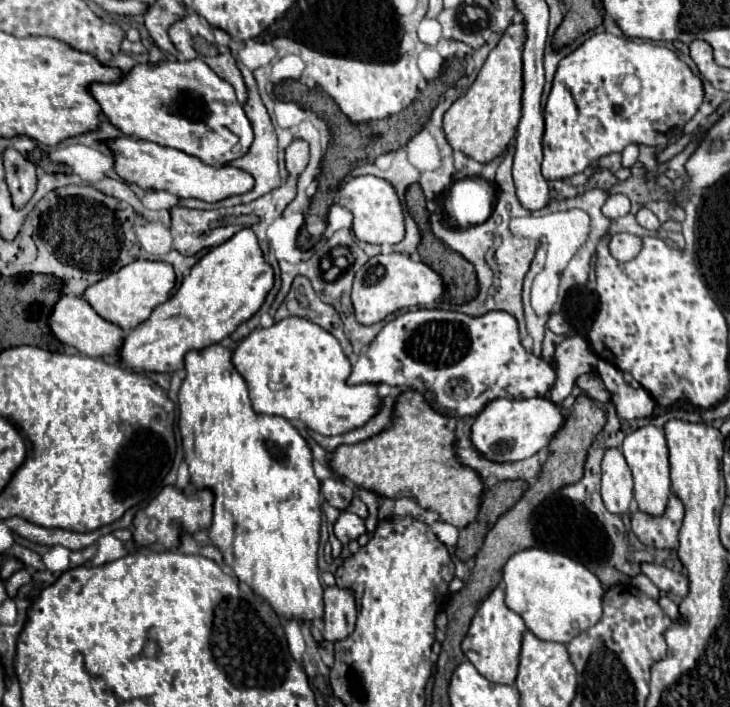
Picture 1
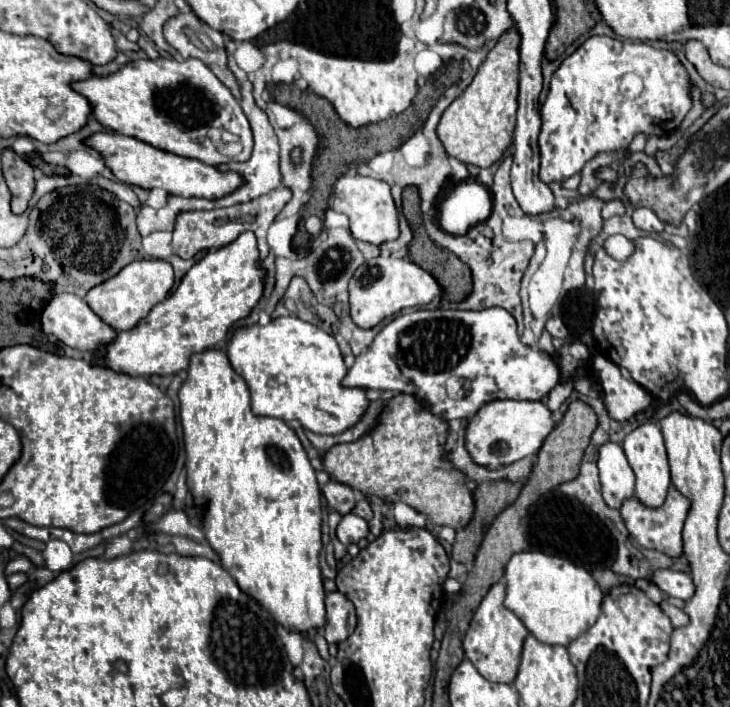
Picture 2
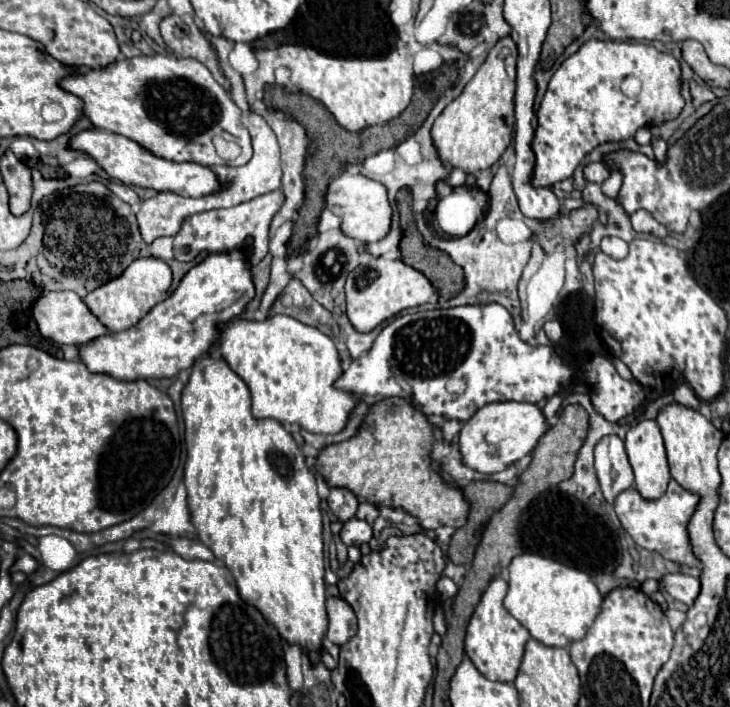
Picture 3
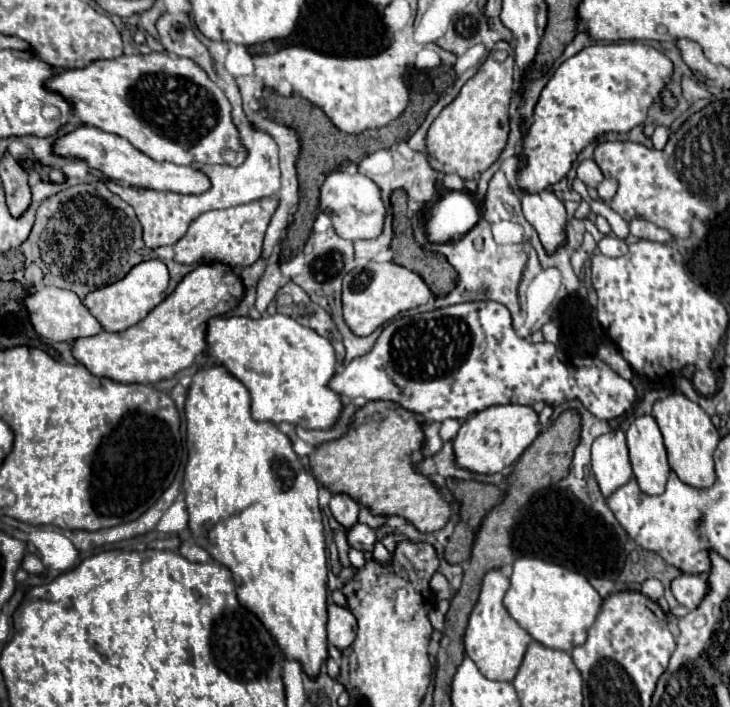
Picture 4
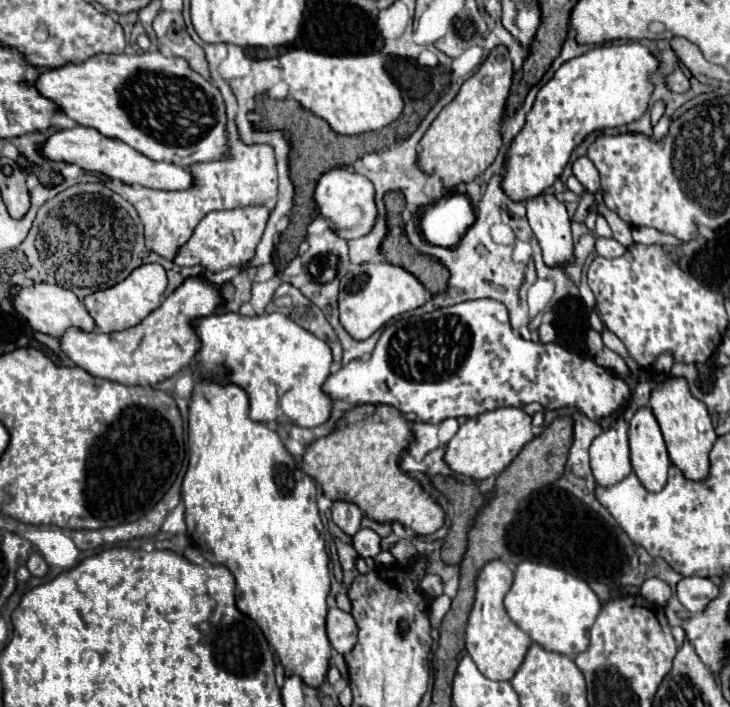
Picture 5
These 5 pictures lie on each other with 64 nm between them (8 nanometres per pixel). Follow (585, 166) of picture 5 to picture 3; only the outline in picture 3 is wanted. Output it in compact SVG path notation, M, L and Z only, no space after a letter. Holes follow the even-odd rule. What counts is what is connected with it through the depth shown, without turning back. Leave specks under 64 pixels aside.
M592 162L592 164L588 164L588 166L584 168L584 176L586 176L588 182L598 182L598 184L602 184L604 180L608 180L610 172L608 172L608 168L606 168L604 164Z

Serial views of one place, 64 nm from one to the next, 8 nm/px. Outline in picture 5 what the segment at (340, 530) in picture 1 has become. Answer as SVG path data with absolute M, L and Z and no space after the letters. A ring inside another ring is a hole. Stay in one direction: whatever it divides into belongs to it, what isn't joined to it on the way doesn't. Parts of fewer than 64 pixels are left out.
M360 528L360 532L352 536L352 546L362 558L374 558L380 552L380 536L370 528Z

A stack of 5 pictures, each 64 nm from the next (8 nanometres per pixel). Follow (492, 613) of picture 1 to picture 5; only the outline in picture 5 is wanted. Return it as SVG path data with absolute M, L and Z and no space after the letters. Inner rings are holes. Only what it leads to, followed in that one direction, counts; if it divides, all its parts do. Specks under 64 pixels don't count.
M494 560L484 566L484 570L476 580L476 598L474 598L474 606L465 629L465 650L478 666L478 670L490 680L512 680L532 642L530 636L510 620L502 604L506 592L512 586L512 580L514 580L514 574L506 562Z

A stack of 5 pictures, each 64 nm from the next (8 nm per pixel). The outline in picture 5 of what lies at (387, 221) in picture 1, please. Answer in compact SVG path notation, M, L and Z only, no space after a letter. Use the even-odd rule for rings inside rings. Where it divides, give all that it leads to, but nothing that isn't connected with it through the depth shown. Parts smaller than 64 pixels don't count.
M351 167L332 168L330 172L326 172L318 180L314 198L316 198L320 216L324 216L328 220L330 228L340 238L352 240L352 238L360 238L360 236L366 236L372 232L376 218L378 218L378 208L376 208L376 200L374 200L374 184L366 176L356 174Z

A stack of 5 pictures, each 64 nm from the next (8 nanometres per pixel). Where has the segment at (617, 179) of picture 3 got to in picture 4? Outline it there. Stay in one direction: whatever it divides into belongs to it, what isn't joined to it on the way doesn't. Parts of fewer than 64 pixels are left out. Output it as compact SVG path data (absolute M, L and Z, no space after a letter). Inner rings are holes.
M605 178L597 187L598 196L605 202L611 201L618 189L618 183L612 178Z

